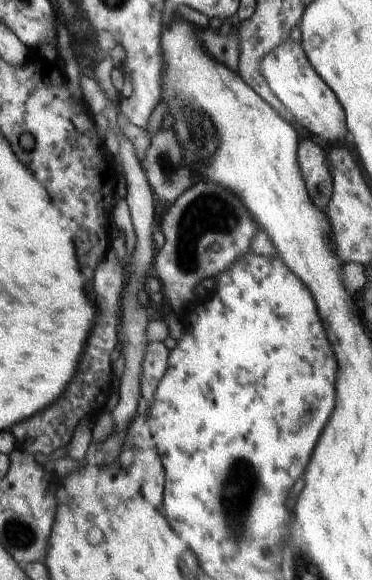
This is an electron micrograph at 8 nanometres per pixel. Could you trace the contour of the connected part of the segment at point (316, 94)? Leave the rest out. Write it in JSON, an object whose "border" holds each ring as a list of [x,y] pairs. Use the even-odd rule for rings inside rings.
{"border":[[[289,37],[276,51],[269,52],[261,60],[261,74],[271,88],[271,92],[279,98],[299,126],[303,126],[305,130],[326,140],[329,144],[335,145],[335,140],[343,142],[347,134],[347,126],[345,126],[345,114],[341,116],[343,112],[341,104],[337,96],[331,92],[331,88],[326,86],[321,76],[309,64],[300,42],[295,42]]]}

